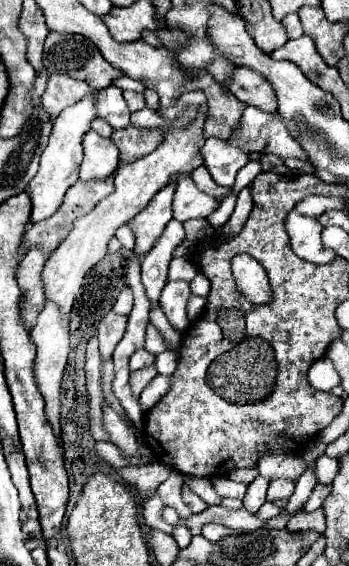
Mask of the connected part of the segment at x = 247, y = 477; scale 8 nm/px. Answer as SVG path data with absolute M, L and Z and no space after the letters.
M246 467L246 469L236 469L236 471L232 471L228 477L232 479L232 481L240 481L240 483L252 483L254 481L254 477L258 475L258 469L256 467Z

